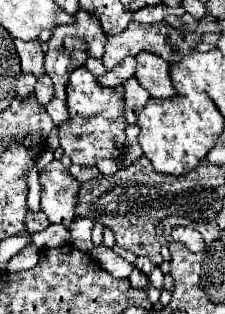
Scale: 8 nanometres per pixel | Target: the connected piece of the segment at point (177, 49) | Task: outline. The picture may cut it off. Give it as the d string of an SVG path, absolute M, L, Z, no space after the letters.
M130 21L128 27L122 31L122 33L116 33L116 35L108 35L106 37L106 55L102 55L102 63L106 69L112 69L116 63L120 63L124 57L128 55L138 55L140 51L150 51L154 55L160 55L164 61L172 63L176 59L180 59L180 55L186 55L188 51L194 49L194 43L200 39L200 35L196 33L184 33L170 27L168 23L156 23L156 25L144 25L144 23L138 23L138 21Z

